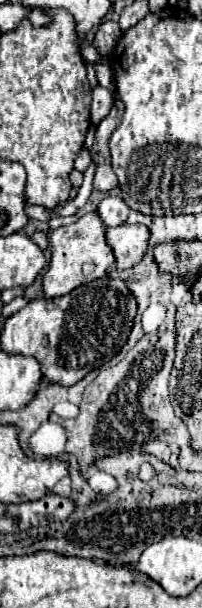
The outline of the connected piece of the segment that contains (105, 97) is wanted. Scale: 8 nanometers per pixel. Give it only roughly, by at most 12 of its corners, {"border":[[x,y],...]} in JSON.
{"border":[[92,90],[92,124],[98,124],[114,104],[112,92]]}

